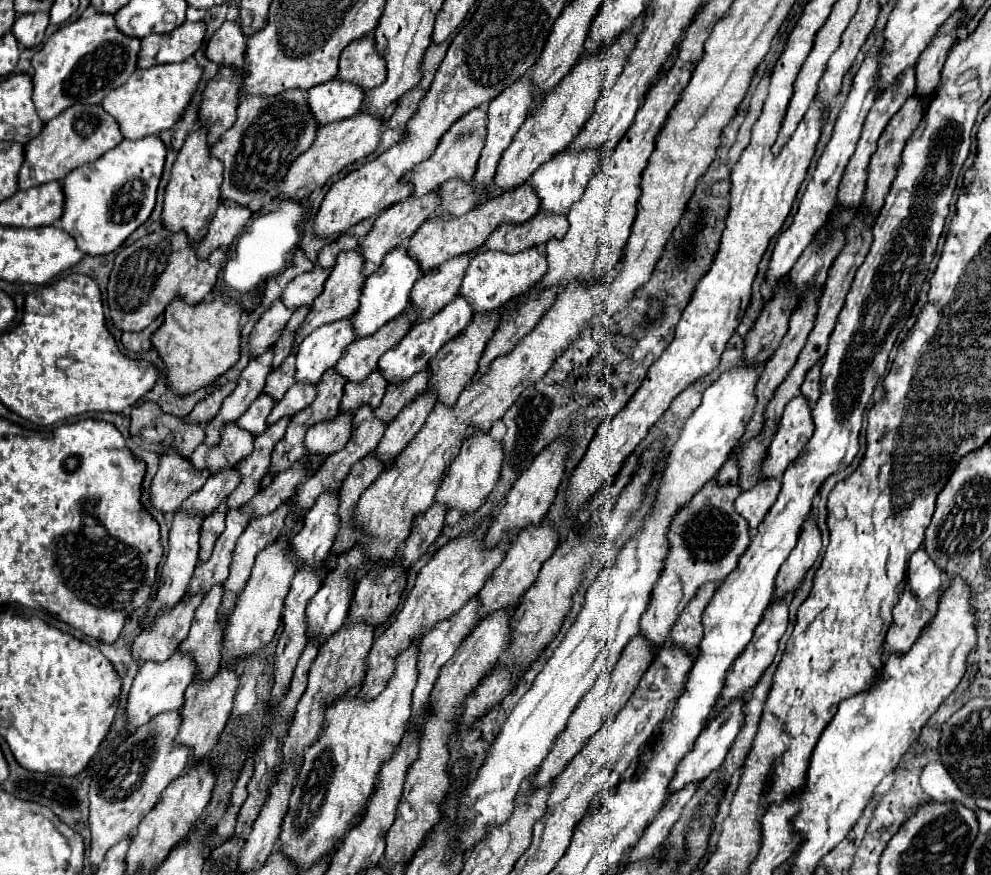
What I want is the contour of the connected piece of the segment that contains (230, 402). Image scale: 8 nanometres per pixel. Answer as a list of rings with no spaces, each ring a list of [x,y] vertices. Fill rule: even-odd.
[[[272,350],[250,360],[250,364],[244,368],[234,392],[224,400],[220,412],[212,418],[212,422],[206,424],[206,428],[204,428],[206,446],[216,446],[220,442],[224,426],[234,422],[236,418],[240,418],[248,410],[248,406],[262,394],[266,376],[270,374],[268,372],[270,364],[272,364]]]

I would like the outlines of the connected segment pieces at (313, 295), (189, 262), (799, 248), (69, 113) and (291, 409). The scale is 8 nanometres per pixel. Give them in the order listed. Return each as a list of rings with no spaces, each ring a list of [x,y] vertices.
[[[318,266],[306,274],[296,276],[280,296],[286,308],[300,308],[300,306],[312,306],[312,302],[320,296],[320,290],[324,286],[324,278],[328,276],[328,270],[320,270]]]
[[[156,230],[136,240],[132,246],[120,250],[114,260],[114,268],[108,280],[108,306],[110,320],[122,332],[140,332],[160,314],[174,298],[184,298],[190,306],[208,302],[212,298],[212,288],[216,284],[218,272],[226,264],[226,252],[216,250],[204,262],[198,262],[196,252],[190,242],[186,242],[184,232]]]
[[[876,48],[874,52],[870,52],[864,60],[864,64],[860,66],[858,74],[854,76],[854,84],[852,84],[852,90],[844,102],[844,108],[836,120],[836,126],[834,126],[834,134],[832,134],[832,140],[828,142],[822,158],[818,160],[818,166],[816,166],[816,172],[802,196],[802,202],[800,202],[800,208],[792,220],[792,224],[786,228],[786,232],[782,232],[778,236],[778,242],[774,246],[774,252],[772,252],[772,258],[768,262],[768,270],[766,270],[766,282],[770,284],[770,290],[774,292],[776,284],[782,282],[788,272],[792,270],[792,266],[796,264],[796,260],[802,256],[802,252],[806,250],[806,246],[814,240],[814,234],[816,230],[820,230],[820,226],[828,220],[828,214],[832,210],[832,206],[836,204],[836,190],[838,190],[838,184],[840,184],[840,178],[844,174],[844,166],[848,164],[848,158],[852,156],[852,150],[856,150],[856,142],[858,142],[858,136],[860,136],[860,130],[862,130],[862,124],[866,120],[866,114],[868,110],[872,108],[874,100],[876,100],[876,70],[878,70],[878,60],[882,56],[882,50]]]
[[[74,104],[54,120],[46,122],[40,134],[24,144],[24,164],[18,174],[18,190],[28,190],[52,180],[60,182],[68,172],[82,164],[94,162],[120,142],[120,130],[110,114],[104,114],[100,106]]]
[[[292,386],[284,398],[280,402],[274,404],[270,416],[268,416],[268,426],[276,424],[280,418],[292,418],[294,414],[298,414],[300,410],[304,410],[304,406],[308,406],[316,396],[316,386]]]

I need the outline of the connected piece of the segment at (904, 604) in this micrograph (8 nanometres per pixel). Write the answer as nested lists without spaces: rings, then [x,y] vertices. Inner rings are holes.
[[[902,594],[894,608],[894,622],[884,640],[884,654],[906,654],[920,638],[924,626],[930,622],[932,614],[912,598],[912,594]]]

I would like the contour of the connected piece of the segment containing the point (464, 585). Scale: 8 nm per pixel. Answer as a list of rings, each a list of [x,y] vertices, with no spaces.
[[[490,520],[484,526],[480,526],[476,532],[466,534],[466,536],[454,540],[454,542],[444,544],[432,556],[432,560],[420,570],[418,578],[416,578],[416,584],[408,592],[396,620],[372,644],[372,650],[368,654],[368,660],[366,660],[366,676],[364,676],[362,688],[358,692],[360,698],[374,700],[386,688],[388,680],[392,678],[392,674],[396,670],[398,654],[408,650],[418,640],[422,640],[424,634],[430,632],[438,622],[452,618],[458,610],[462,610],[466,606],[466,602],[470,598],[474,598],[480,592],[480,588],[490,578],[490,574],[496,570],[496,566],[502,562],[508,546],[510,546],[508,542],[502,542],[494,550],[486,550],[484,544],[482,544],[482,536],[484,536],[488,524],[490,524]]]

